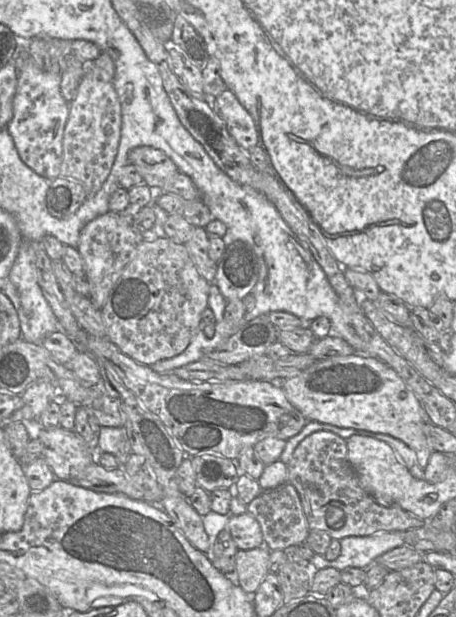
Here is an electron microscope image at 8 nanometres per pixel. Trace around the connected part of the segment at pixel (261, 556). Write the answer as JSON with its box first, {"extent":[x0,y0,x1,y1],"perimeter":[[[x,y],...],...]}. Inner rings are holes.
{"extent":[234,547,270,593],"perimeter":[[[258,547],[251,550],[238,550],[234,580],[245,593],[255,593],[269,573],[270,550]]]}

